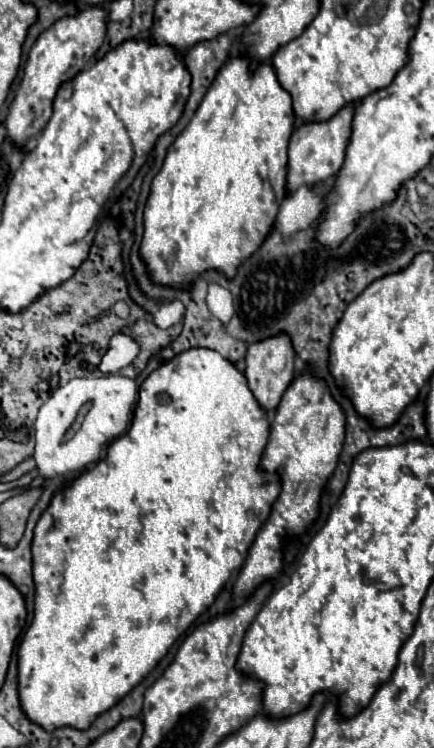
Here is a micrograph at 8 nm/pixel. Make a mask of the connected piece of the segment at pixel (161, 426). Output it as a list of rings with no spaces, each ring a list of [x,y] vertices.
[[[193,348],[193,350],[187,350],[187,352],[181,352],[179,356],[175,356],[173,360],[165,362],[161,368],[157,368],[155,372],[151,372],[151,376],[141,384],[141,390],[139,390],[139,402],[137,402],[137,408],[135,408],[135,416],[133,416],[133,424],[131,428],[127,430],[127,434],[119,436],[117,440],[113,440],[107,448],[107,456],[103,460],[99,460],[91,470],[83,472],[79,478],[73,480],[73,484],[61,492],[57,492],[47,508],[47,512],[43,512],[43,516],[39,518],[37,526],[35,526],[35,538],[33,538],[33,580],[35,580],[35,614],[33,614],[33,622],[31,626],[27,628],[21,644],[19,644],[19,650],[17,650],[17,692],[19,692],[19,702],[21,702],[21,708],[25,712],[25,716],[29,718],[29,722],[41,726],[43,730],[47,732],[53,732],[57,728],[63,728],[63,726],[71,726],[71,728],[77,728],[77,730],[87,730],[91,726],[93,720],[97,720],[103,712],[107,712],[111,706],[115,706],[123,696],[127,696],[127,692],[131,692],[155,666],[157,662],[167,654],[167,650],[175,644],[175,640],[215,602],[217,594],[221,592],[221,588],[225,586],[225,582],[229,580],[229,576],[243,566],[245,558],[247,558],[247,550],[251,546],[251,542],[255,540],[255,534],[257,530],[265,524],[267,516],[269,516],[269,510],[271,510],[271,504],[275,502],[277,494],[279,494],[279,478],[277,474],[273,472],[263,472],[259,470],[259,460],[261,460],[261,454],[263,454],[263,448],[267,444],[267,436],[269,436],[269,422],[267,422],[267,414],[259,408],[259,402],[255,400],[255,396],[251,394],[249,386],[247,386],[247,380],[245,376],[225,358],[219,356],[219,352],[211,352],[211,350],[205,350],[205,348]]]

